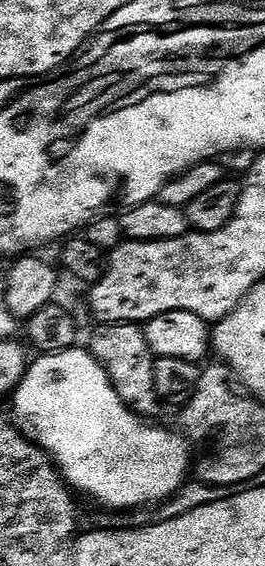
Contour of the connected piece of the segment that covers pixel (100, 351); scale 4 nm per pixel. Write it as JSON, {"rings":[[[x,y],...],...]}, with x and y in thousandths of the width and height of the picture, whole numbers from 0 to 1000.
{"rings":[[[419,571],[370,576],[370,580],[351,592],[343,625],[411,657],[411,671],[423,673],[457,707],[487,714],[521,733],[577,737],[600,717],[577,650],[585,629],[577,618],[555,610],[543,583],[509,571]]]}

